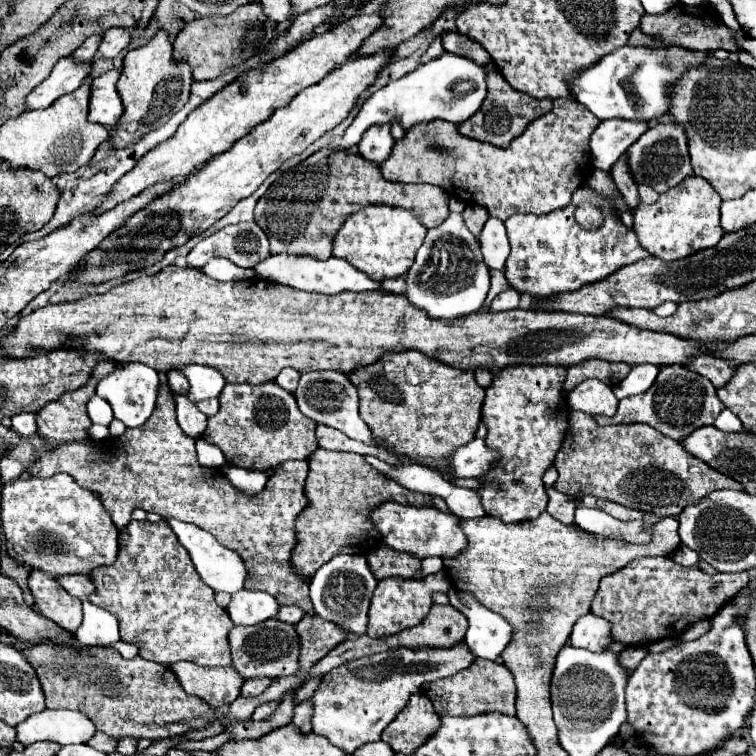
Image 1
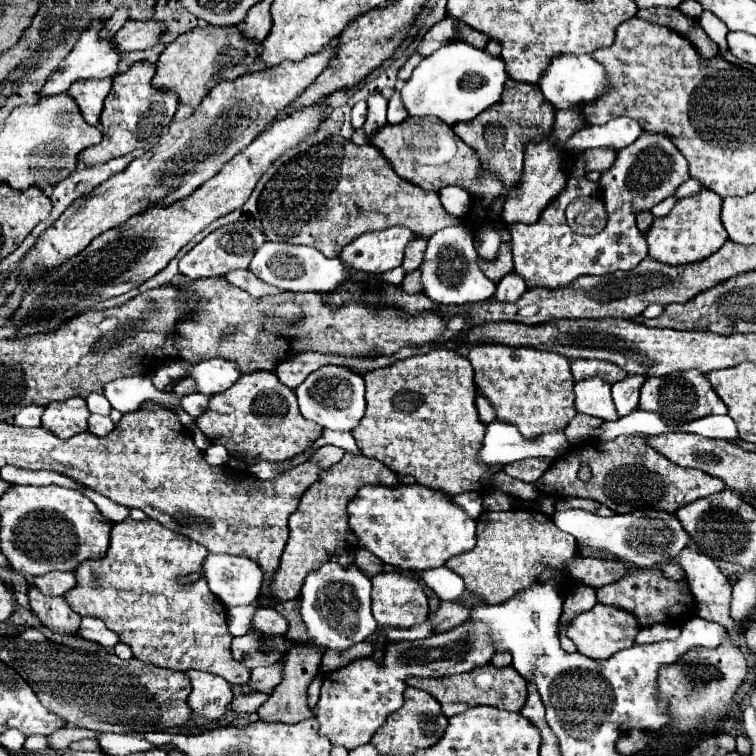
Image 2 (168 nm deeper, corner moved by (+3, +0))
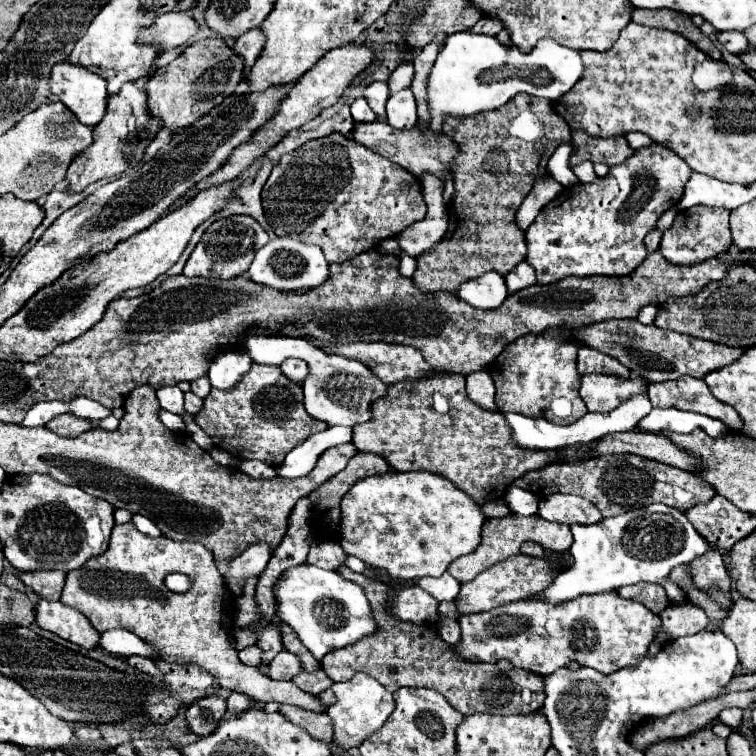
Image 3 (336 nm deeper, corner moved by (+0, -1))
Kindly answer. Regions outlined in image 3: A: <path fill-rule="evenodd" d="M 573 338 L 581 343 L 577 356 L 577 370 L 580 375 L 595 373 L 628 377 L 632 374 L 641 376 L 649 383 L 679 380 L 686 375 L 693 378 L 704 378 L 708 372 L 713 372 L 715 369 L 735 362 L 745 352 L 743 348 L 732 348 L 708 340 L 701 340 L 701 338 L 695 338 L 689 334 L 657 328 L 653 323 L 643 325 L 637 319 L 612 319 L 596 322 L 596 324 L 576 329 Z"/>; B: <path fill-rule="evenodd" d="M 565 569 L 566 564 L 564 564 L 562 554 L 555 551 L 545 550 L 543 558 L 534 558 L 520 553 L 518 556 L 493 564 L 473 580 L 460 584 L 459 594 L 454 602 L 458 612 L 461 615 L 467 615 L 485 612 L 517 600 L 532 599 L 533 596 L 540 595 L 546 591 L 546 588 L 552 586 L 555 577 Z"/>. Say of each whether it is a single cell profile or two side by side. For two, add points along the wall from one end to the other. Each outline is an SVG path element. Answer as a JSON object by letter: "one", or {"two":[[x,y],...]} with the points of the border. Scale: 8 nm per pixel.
{"A":{"two":[[581,344],[594,347],[608,355],[613,355],[631,373]]},"B":"one"}

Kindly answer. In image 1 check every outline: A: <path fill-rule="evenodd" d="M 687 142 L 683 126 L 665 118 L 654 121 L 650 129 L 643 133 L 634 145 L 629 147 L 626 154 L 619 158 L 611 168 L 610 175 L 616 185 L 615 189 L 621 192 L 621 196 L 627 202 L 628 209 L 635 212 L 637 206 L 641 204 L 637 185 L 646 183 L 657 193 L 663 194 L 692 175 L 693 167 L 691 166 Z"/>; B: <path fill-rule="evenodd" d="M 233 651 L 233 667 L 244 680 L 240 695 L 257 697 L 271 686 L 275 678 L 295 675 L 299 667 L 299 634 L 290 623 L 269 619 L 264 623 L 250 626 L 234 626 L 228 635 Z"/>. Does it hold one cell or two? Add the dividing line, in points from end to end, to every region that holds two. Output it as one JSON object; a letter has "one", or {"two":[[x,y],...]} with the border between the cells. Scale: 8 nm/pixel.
{"A":{"two":[[626,154],[628,170],[636,185]]},"B":{"two":[[243,679],[259,677],[261,675],[274,679]]}}

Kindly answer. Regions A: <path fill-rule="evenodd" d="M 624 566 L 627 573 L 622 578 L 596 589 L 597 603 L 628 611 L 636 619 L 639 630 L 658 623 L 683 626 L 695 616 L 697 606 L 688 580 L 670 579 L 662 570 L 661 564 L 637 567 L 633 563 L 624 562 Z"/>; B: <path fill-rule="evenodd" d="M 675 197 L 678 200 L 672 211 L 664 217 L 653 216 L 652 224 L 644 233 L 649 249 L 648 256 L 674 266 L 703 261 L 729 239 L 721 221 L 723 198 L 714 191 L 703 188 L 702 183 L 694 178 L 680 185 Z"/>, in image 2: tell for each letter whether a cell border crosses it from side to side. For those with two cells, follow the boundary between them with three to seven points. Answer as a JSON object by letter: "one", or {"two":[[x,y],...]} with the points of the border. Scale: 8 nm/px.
{"A":"one","B":{"two":[[702,189],[694,194],[678,198]]}}

